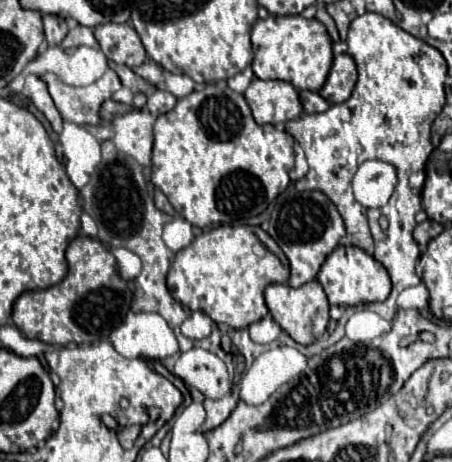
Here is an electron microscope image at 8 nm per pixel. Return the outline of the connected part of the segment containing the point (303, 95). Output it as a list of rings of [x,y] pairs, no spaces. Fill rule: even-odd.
[[[302,90],[300,92],[300,102],[302,102],[306,114],[324,112],[328,108],[328,102],[318,92],[310,92],[310,90]]]

